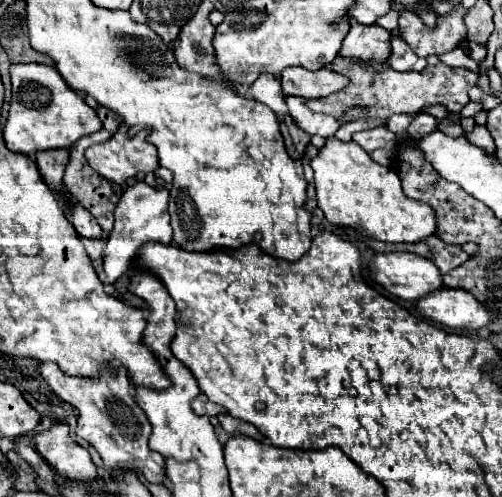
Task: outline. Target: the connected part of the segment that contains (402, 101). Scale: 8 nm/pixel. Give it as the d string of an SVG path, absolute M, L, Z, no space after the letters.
M335 57L327 67L333 69L335 73L349 77L349 85L339 93L307 101L305 105L311 107L311 111L315 113L333 115L335 119L339 119L339 123L349 123L349 119L345 117L349 107L367 107L369 117L383 117L383 119L389 119L395 113L417 115L423 107L435 103L443 103L449 113L459 113L469 103L469 89L477 83L479 77L469 69L457 69L445 63L437 63L433 67L429 65L425 71L419 73L417 71L399 73L391 67L363 67L361 63L355 63L351 59Z

